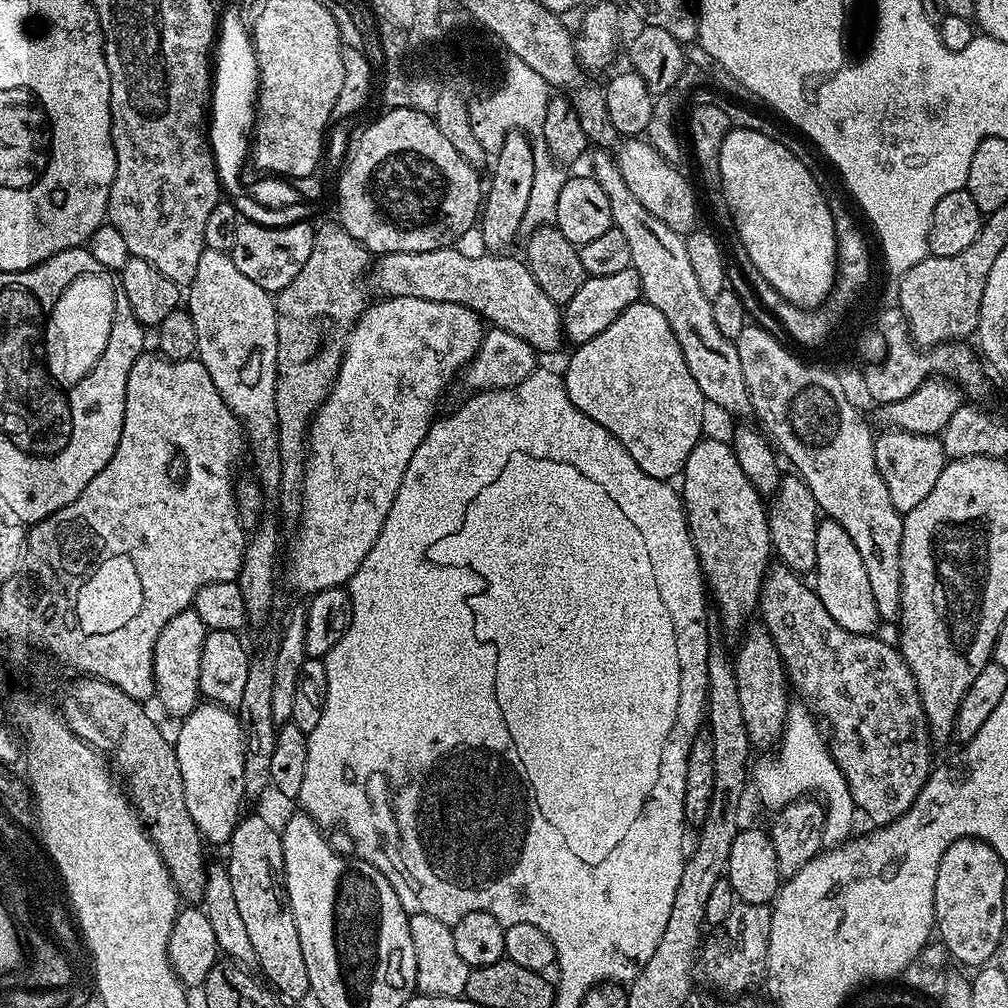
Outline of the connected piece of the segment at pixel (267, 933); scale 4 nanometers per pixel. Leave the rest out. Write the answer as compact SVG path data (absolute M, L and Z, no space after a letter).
M245 815L236 825L232 839L226 845L226 851L228 851L226 867L230 874L230 886L234 886L234 903L242 913L242 922L254 946L256 964L261 968L259 971L263 979L285 1001L300 1000L304 995L307 997L312 991L310 974L306 974L306 961L302 958L302 942L298 942L298 926L294 926L294 914L290 910L284 891L284 855L280 832L272 829L271 822L263 820L260 816Z

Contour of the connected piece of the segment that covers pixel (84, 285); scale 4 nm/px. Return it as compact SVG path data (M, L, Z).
M106 269L98 278L80 278L76 280L62 296L56 308L56 328L60 336L54 336L52 342L48 342L48 354L50 354L50 368L56 378L64 382L72 382L78 378L86 366L101 367L106 348L118 318L118 304L114 298L114 289L118 287L114 279L114 272Z

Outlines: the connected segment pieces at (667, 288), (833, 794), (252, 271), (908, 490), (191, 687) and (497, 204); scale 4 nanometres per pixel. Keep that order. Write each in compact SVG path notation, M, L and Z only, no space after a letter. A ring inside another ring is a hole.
M596 150L591 156L590 175L598 182L598 186L602 186L610 202L612 227L622 230L630 245L632 267L640 279L643 299L666 314L666 322L670 322L670 330L674 330L674 338L678 338L682 358L686 358L686 366L690 366L690 374L694 377L694 382L698 382L698 390L702 390L709 405L717 404L722 411L729 412L732 416L751 417L752 399L746 378L742 374L738 350L733 341L722 338L722 333L714 322L712 302L706 298L706 294L702 294L690 266L690 254L686 254L684 245L685 237L670 230L670 226L666 226L662 218L654 218L654 214L650 214L650 210L646 210L646 206L642 206L642 202L634 198L611 151Z
M796 702L788 709L784 735L778 741L776 756L769 760L755 761L754 780L760 783L760 800L771 810L779 810L790 802L815 794L826 805L824 818L824 844L835 846L853 835L852 819L858 816L852 800L850 786L832 756L829 741L820 733L821 725L807 704Z
M241 219L238 231L234 234L234 246L230 253L232 260L239 270L242 270L242 273L246 274L246 277L250 278L252 282L256 282L262 290L278 294L286 286L290 286L290 282L294 282L298 270L302 270L302 266L306 266L306 258L310 258L310 250L314 250L316 228L310 225L311 223L301 222L275 228L274 226L256 224L252 220Z
M884 430L876 436L876 461L878 474L882 474L882 482L886 482L886 490L890 493L890 502L901 512L914 510L930 490L934 490L934 482L938 482L938 474L942 474L946 463L943 439L934 436L923 436L903 430Z
M188 608L179 612L158 634L158 642L154 646L154 666L152 676L156 679L155 699L165 709L167 715L189 716L201 703L202 697L198 686L198 666L202 666L202 646L206 642L210 629L198 618L196 609Z
M517 131L508 132L500 150L495 153L494 162L495 162L495 159L496 159L496 165L494 165L493 168L492 168L492 181L490 181L489 184L488 184L488 181L487 181L486 195L483 197L482 211L481 211L481 213L478 217L478 232L479 232L479 228L480 228L480 240L481 240L482 243L485 244L486 247L488 247L488 248L485 248L485 249L487 249L487 251L489 253L500 254L500 253L503 253L505 250L511 249L511 248L508 248L508 247L510 247L511 244L515 242L516 235L518 235L518 234L521 235L522 218L526 214L526 206L530 202L530 189L532 187L534 187L534 150L532 149L532 146L533 146L533 141L531 139L529 139L529 137L527 135L525 135L525 133L517 132Z

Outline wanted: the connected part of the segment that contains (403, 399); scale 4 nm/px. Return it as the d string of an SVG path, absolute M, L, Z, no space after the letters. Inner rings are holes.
M390 296L377 299L375 302L365 307L364 313L352 327L352 333L348 336L348 345L344 348L344 357L340 363L340 373L336 375L330 394L313 416L308 430L302 503L298 508L300 529L297 530L296 537L292 540L292 549L288 552L288 576L298 591L308 592L307 594L347 585L358 570L358 566L362 566L362 558L370 554L370 546L374 546L386 522L386 514L390 514L390 506L398 494L398 486L402 486L402 474L406 474L406 466L410 466L410 458L414 458L414 450L418 450L422 438L426 438L429 428L437 419L436 407L439 406L448 383L455 378L456 371L458 376L461 370L467 369L468 363L476 357L476 351L480 349L480 344L484 340L485 321L466 306L458 306L454 302L426 302L426 298L406 298L405 296Z

